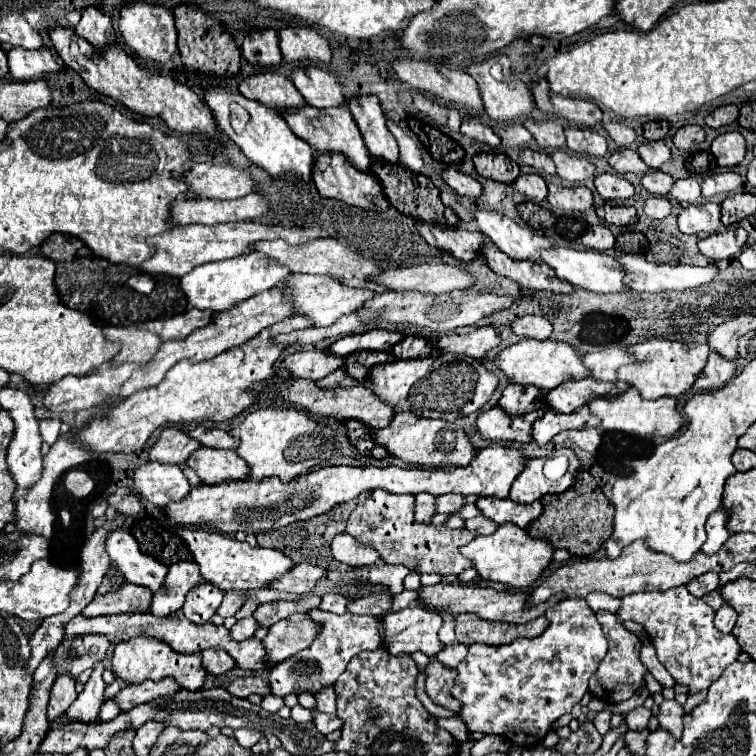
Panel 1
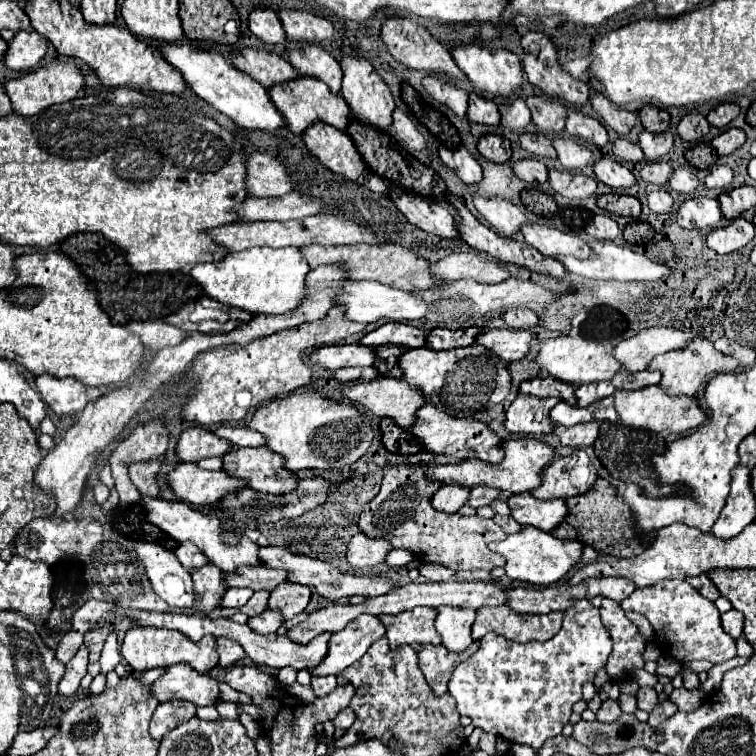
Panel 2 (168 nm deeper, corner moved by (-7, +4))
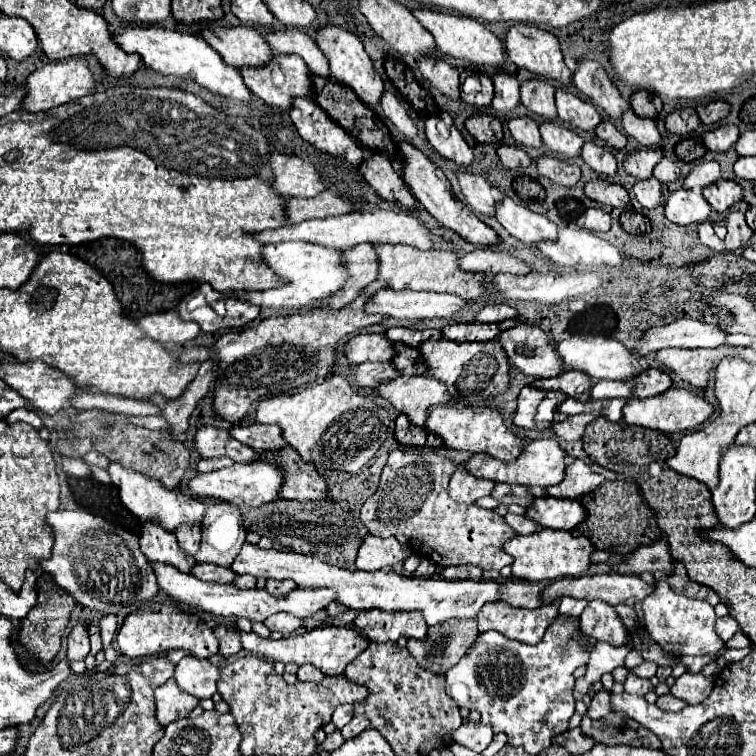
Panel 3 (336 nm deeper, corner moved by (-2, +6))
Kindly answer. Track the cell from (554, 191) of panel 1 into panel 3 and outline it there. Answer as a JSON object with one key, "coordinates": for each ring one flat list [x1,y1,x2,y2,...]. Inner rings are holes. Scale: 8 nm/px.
{"coordinates":[[540,156,536,160,536,166,538,166,538,172,542,176,550,178,556,184,568,186,568,188,578,184,578,180,580,180,578,164,572,164,572,162,566,162,566,160,558,160,558,158,552,158,552,156]]}

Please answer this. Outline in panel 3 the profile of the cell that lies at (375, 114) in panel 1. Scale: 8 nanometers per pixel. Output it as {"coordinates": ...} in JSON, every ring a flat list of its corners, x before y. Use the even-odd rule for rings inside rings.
{"coordinates":[[326,24,326,26,320,26,316,30,316,44,318,48,326,54,328,62,330,62,330,74,336,78,336,80,342,80,342,84,350,84,350,88,354,88,356,96,364,102,364,104,370,104,372,108,378,104,378,100,382,98,382,92,384,92,384,82,382,78,376,74,374,66,372,66,372,60,370,56,366,54,362,42,358,40,356,34,344,30,344,28,338,28,334,24]]}

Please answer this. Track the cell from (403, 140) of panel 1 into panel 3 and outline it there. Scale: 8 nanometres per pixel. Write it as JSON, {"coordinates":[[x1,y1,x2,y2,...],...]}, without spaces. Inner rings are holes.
{"coordinates":[[384,92,382,100,380,100,380,108,384,112,384,116,406,136,406,138,414,138,416,136,416,126,412,122,412,118,408,116,408,110,402,106,402,102,390,94]]}

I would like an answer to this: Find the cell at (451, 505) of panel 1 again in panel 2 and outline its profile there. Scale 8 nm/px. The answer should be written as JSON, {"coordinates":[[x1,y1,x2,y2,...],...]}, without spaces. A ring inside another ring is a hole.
{"coordinates":[[477,486,477,488,471,488,469,498,467,498,467,506,479,508,479,506,489,504,489,502,495,500,497,496,499,496,499,490,491,490,491,488,487,488,487,486]]}

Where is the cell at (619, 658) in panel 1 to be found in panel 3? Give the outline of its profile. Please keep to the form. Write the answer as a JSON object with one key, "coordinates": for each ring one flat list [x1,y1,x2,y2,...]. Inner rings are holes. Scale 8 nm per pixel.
{"coordinates":[[600,600,588,602,580,616,580,630,594,640,606,640,614,646,622,646,628,636,628,630,624,628,614,608,602,604]]}

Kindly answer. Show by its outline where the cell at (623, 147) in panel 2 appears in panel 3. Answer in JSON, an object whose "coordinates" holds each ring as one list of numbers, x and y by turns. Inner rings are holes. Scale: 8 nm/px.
{"coordinates":[[602,120,596,128,594,128,594,132,596,132,596,136,598,138,602,138,608,146,612,146,612,148,624,148,626,146,626,136,610,122,610,120]]}

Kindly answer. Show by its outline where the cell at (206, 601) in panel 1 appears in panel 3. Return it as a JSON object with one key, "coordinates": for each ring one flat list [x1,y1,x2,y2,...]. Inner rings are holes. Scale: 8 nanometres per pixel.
{"coordinates":[[142,520,140,548,150,562,170,564,182,572,190,572,190,568,196,564,194,556,182,552,182,548,178,546,176,534,166,532,166,528,156,524,156,520,154,522]]}

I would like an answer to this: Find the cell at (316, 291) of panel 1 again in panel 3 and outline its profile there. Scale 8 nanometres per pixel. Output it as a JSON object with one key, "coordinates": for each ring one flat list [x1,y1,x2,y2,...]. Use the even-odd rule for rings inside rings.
{"coordinates":[[380,290,368,304,366,312,382,314,390,318,450,318,454,312,462,310,468,302,456,294,440,292,414,292,414,290]]}

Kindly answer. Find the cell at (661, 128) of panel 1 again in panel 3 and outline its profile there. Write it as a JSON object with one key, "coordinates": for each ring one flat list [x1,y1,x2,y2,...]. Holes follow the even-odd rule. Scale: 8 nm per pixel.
{"coordinates":[[636,90,630,98,630,106,642,118,656,118,656,114,662,110,662,100,648,90]]}

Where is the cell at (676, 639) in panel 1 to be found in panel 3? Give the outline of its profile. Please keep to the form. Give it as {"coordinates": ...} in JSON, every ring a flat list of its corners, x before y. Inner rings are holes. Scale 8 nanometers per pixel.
{"coordinates":[[658,582,654,594,650,594,642,602,642,612,644,612,644,630,648,638,672,656,680,658,686,654,694,654,694,656,714,654,724,646,724,642,718,640,714,632,714,622,716,622,714,608,704,600,690,600,686,596,672,592,668,584]]}

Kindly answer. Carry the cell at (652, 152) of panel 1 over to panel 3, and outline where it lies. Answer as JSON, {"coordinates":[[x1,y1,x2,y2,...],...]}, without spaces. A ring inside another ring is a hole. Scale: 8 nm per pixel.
{"coordinates":[[628,108,628,110,622,112,622,126,624,126,626,134,630,134,632,138,636,138,642,146,652,148,652,146,656,146,660,142,660,134,656,130,654,120,634,116,632,108]]}

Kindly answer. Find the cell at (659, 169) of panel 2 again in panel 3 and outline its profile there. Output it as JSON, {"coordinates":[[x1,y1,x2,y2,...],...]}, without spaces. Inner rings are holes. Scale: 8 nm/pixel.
{"coordinates":[[640,148,640,150,634,150,626,156,624,160,624,170,626,174,634,176,634,178,650,178,652,176,652,170,654,166,662,160,662,152,660,150,654,150,654,148]]}

